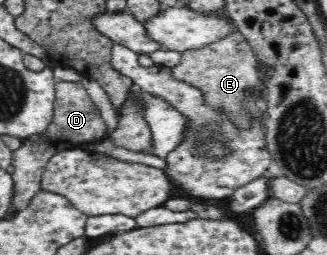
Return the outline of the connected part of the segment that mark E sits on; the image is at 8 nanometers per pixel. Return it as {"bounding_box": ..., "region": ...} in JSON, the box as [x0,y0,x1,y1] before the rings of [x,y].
{"bounding_box":[171,23,267,128],"region":[[[232,23],[232,33],[227,38],[213,41],[201,49],[181,52],[181,63],[171,68],[171,73],[177,80],[199,88],[205,102],[213,108],[221,108],[237,128],[248,128],[250,119],[255,116],[261,118],[263,125],[267,119],[265,98],[256,89],[260,82],[257,63],[252,47]]]}

